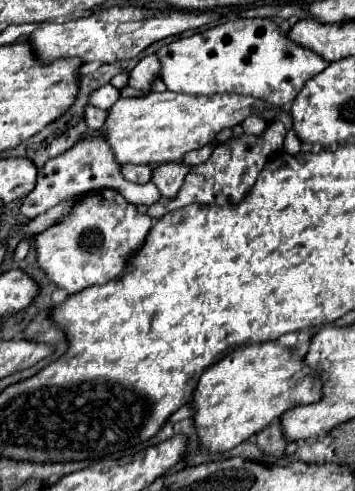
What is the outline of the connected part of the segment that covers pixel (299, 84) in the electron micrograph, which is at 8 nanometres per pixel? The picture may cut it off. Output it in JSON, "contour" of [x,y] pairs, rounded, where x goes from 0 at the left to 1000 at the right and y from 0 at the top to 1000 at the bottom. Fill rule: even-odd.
{"contour":[[[670,37],[603,57],[586,57],[575,65],[558,65],[530,77],[507,77],[496,86],[479,86],[456,94],[439,106],[451,122],[451,159],[462,163],[468,179],[479,187],[518,187],[518,191],[704,191],[721,200],[738,200],[755,212],[772,216],[817,216],[817,208],[839,196],[839,187],[856,179],[856,171],[901,151],[930,126],[918,126],[890,106],[851,98],[828,90],[761,37]]]}

